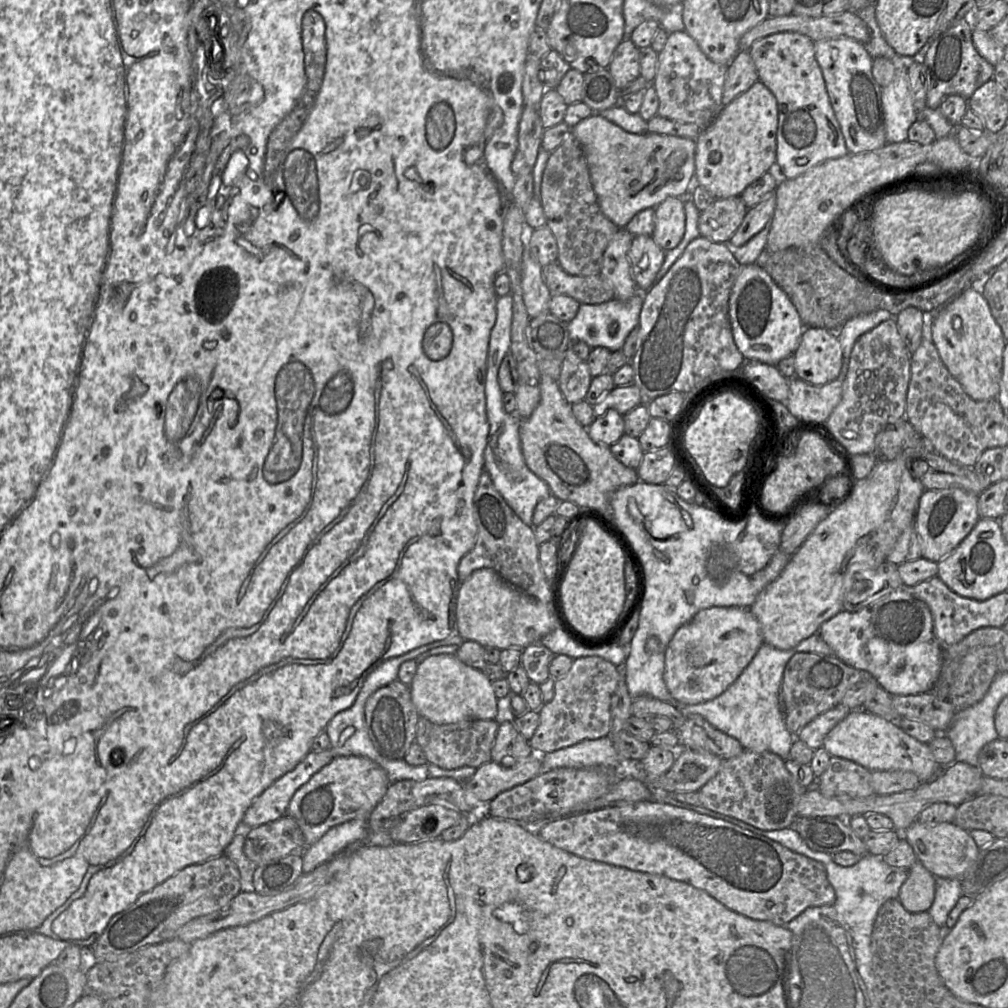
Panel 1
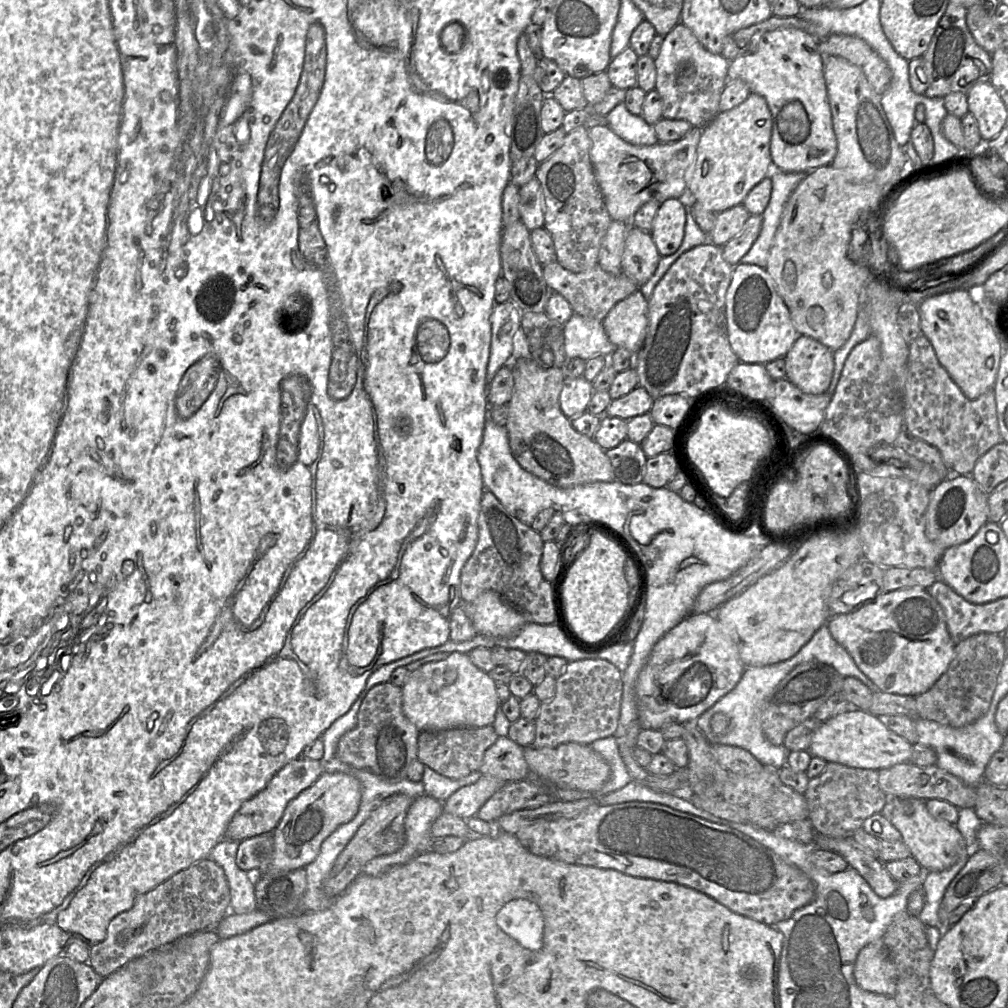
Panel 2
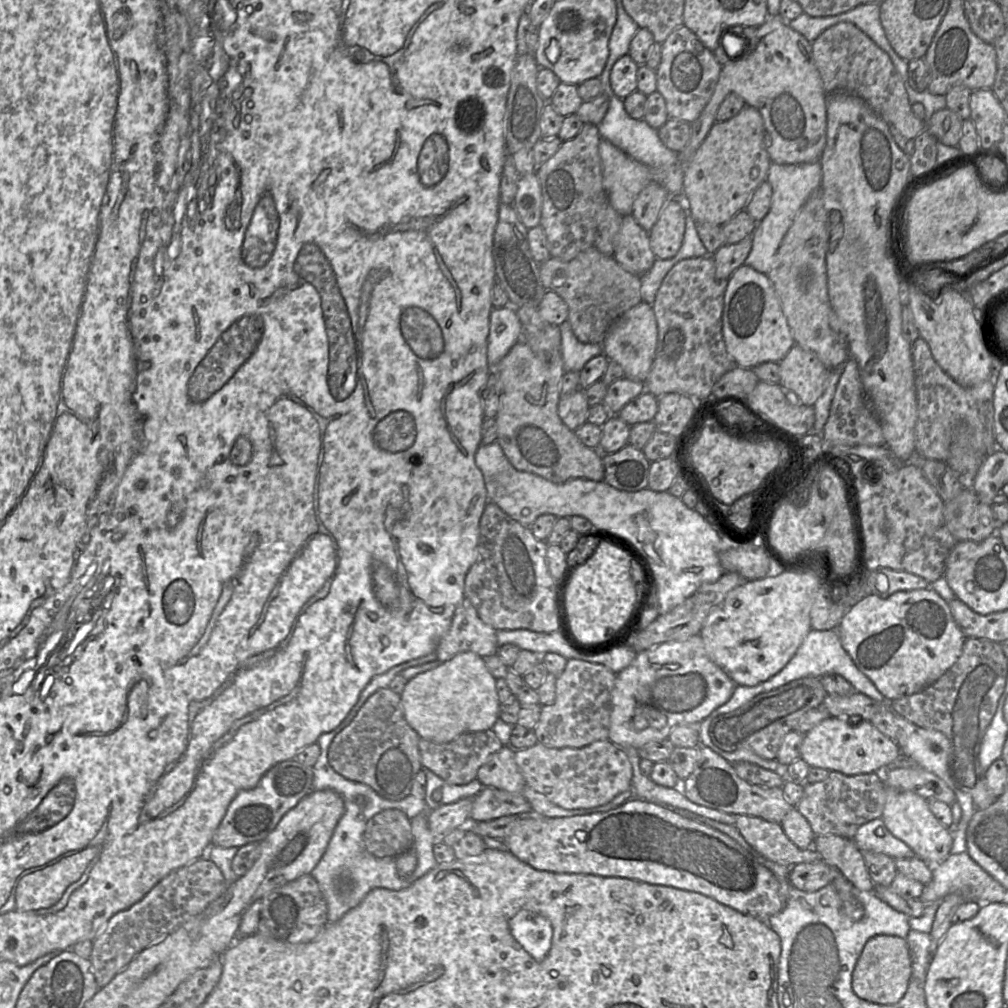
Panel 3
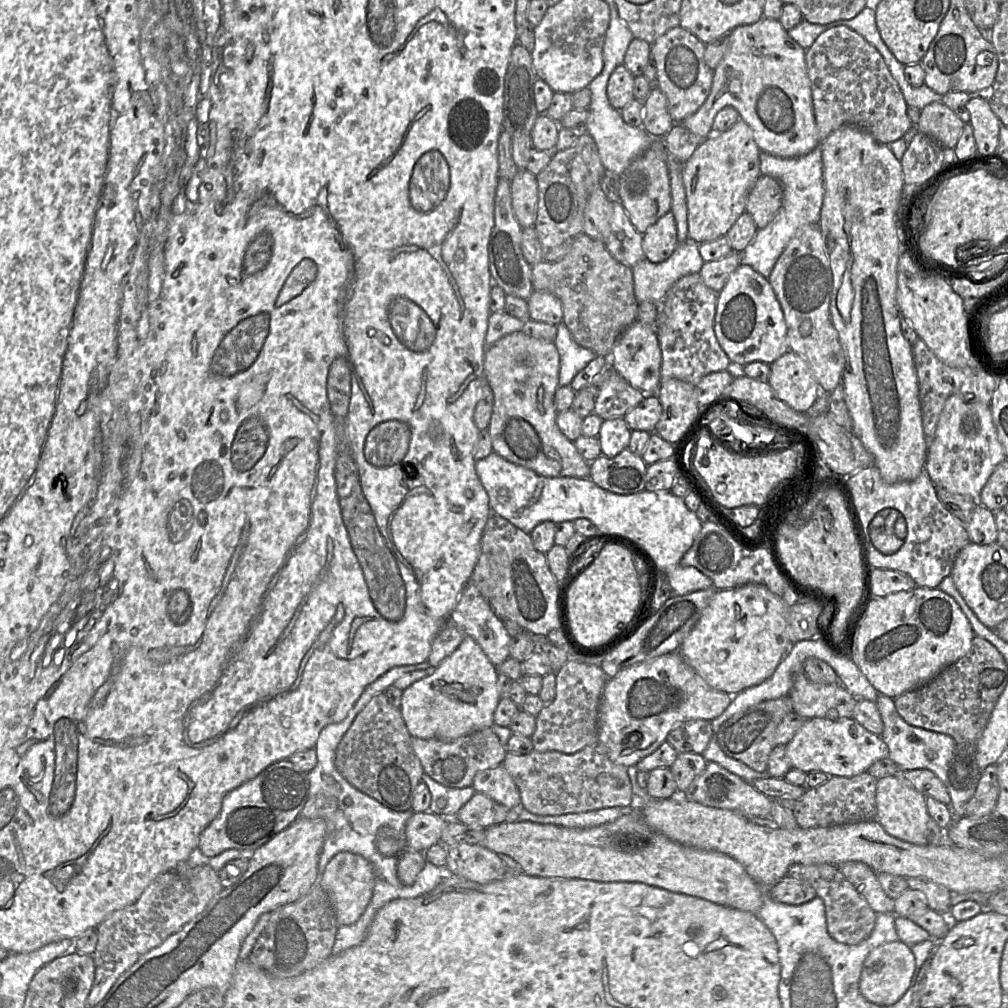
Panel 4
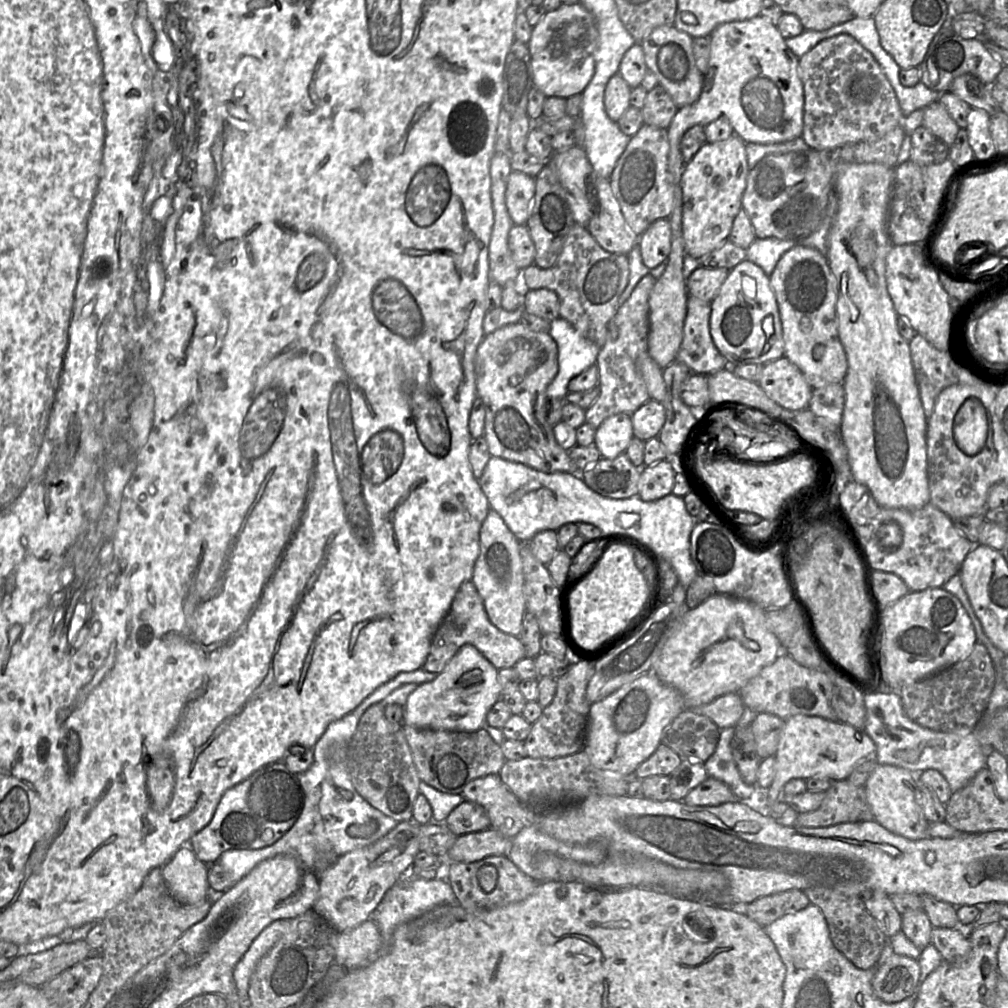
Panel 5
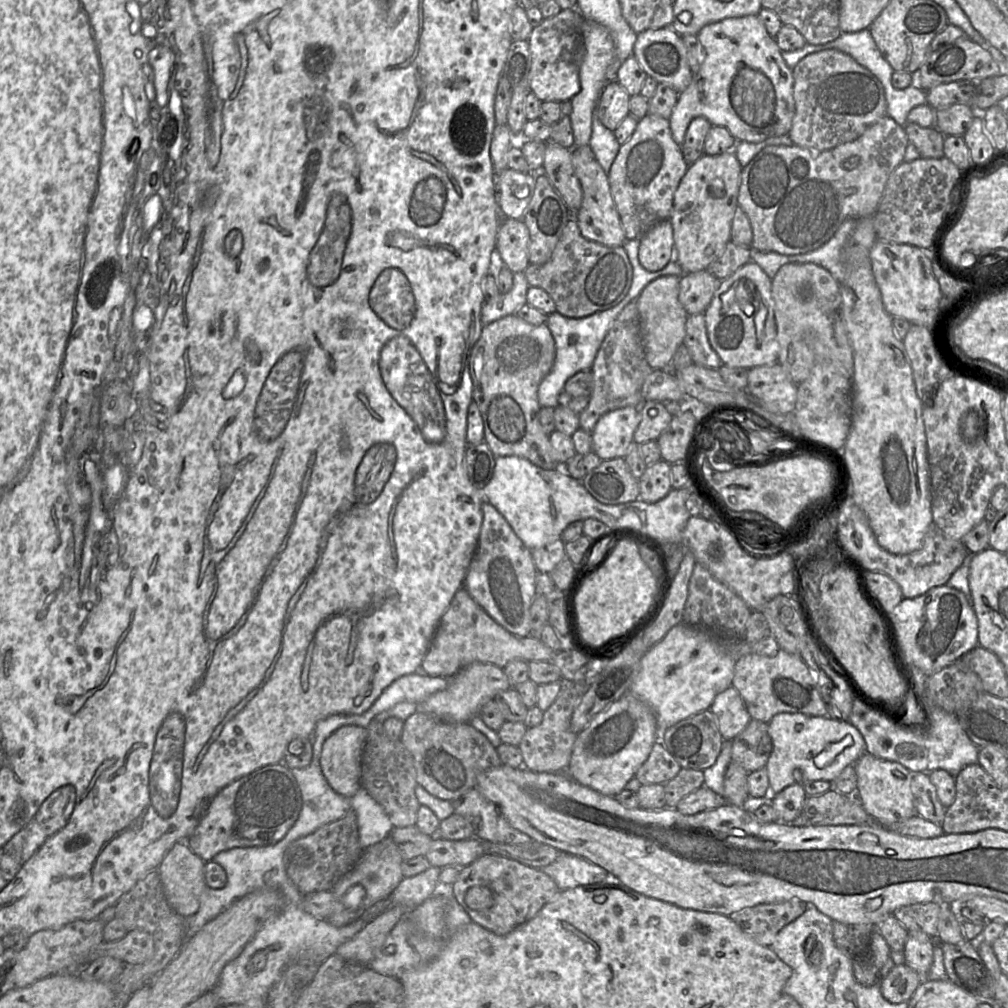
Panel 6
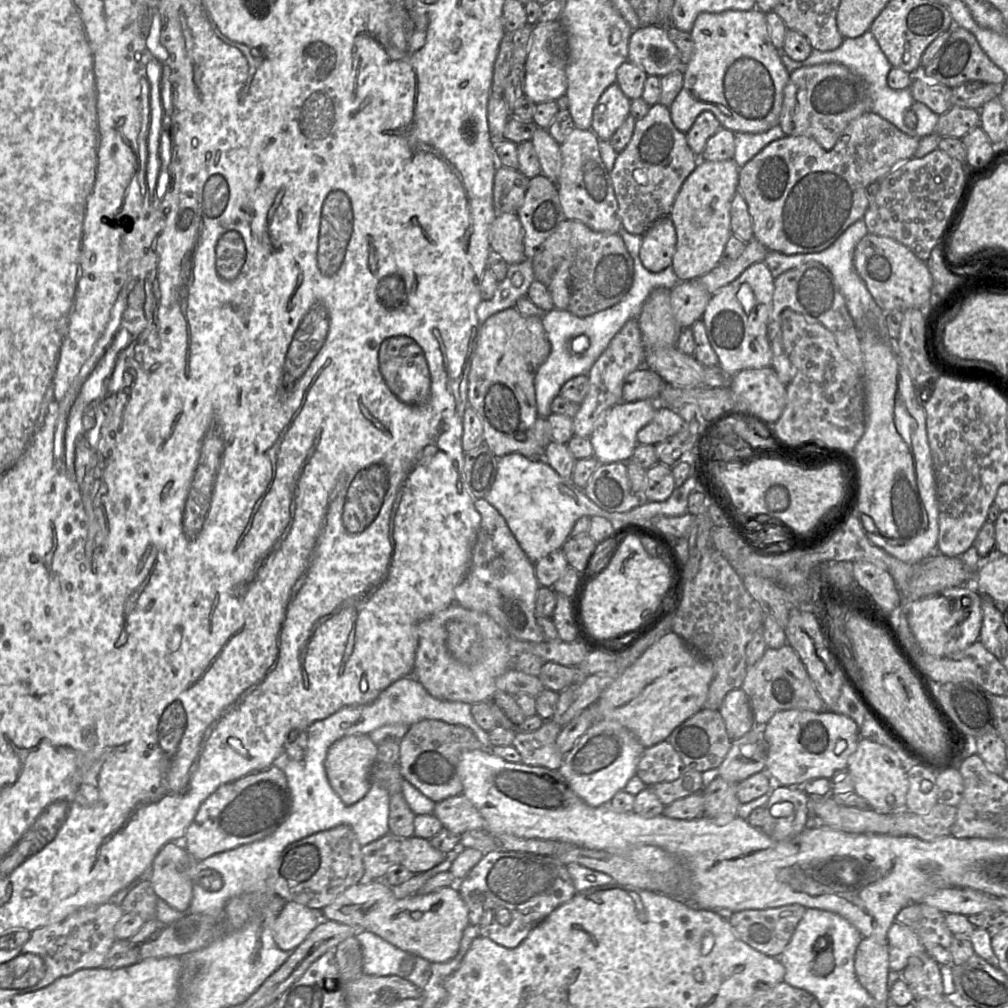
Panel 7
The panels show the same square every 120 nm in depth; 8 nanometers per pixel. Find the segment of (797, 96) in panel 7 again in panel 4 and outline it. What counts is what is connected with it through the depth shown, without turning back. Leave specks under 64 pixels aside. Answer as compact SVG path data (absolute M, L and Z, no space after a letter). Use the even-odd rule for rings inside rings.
M839 25L824 31L806 50L805 59L811 82L813 110L819 143L842 126L855 126L869 133L879 143L888 145L902 138L913 125L907 115L908 105L883 56L854 30Z

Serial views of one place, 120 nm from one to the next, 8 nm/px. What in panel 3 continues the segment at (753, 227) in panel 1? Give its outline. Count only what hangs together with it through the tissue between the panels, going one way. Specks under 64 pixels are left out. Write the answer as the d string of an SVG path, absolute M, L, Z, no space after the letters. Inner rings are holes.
M748 236L735 244L722 245L713 256L716 276L729 280L736 269L745 264L752 247L752 236Z

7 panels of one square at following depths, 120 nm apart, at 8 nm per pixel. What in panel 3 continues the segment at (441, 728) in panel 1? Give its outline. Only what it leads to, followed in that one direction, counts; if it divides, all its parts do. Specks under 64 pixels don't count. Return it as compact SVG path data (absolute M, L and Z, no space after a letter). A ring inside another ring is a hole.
M492 729L480 732L464 733L448 743L435 743L420 738L419 750L422 769L429 769L448 784L467 785L477 778L479 768L486 763L489 756L499 751L503 744Z

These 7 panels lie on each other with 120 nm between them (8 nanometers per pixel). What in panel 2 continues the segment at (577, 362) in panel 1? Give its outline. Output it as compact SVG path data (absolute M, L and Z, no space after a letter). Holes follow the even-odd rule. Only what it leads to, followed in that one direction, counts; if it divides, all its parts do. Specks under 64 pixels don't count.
M583 376L564 379L559 398L564 415L571 419L585 412L593 392L592 383Z

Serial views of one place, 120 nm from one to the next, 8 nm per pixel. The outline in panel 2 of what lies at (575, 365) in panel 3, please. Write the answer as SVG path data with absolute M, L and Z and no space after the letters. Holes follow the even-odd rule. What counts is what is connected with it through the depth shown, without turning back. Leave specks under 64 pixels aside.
M573 313L563 325L565 355L584 361L597 356L610 355L617 348L607 337L602 321L587 319Z

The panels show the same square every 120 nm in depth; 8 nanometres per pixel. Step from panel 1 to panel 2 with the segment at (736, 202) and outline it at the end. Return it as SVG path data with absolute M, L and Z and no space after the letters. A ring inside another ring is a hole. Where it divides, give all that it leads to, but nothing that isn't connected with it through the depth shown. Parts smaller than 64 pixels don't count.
M743 204L716 214L715 225L708 235L708 240L716 246L723 247L742 231L749 216L750 213Z

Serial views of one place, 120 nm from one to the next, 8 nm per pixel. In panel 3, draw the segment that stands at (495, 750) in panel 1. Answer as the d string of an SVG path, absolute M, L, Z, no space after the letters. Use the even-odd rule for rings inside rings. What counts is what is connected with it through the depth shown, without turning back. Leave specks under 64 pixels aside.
M503 746L491 754L477 774L484 787L493 787L510 793L522 793L525 780L515 762L515 749Z

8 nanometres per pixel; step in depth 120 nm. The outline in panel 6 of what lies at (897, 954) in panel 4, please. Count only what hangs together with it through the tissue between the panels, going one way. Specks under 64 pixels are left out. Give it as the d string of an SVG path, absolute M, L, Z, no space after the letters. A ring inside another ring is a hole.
M894 965L889 973L881 979L880 990L882 995L892 1003L909 1001L918 986L918 973L908 965Z

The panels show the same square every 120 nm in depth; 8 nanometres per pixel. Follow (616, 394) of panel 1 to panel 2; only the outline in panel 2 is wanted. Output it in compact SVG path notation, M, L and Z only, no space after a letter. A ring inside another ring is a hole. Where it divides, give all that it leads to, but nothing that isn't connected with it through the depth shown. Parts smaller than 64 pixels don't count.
M642 386L618 399L612 399L603 415L619 417L626 421L650 411L654 398Z

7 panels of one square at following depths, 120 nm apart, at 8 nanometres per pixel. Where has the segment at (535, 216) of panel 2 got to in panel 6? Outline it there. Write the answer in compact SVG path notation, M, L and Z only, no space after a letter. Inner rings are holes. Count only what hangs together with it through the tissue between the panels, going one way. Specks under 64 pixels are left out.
M509 168L496 174L500 222L502 218L522 219L535 189L535 174Z

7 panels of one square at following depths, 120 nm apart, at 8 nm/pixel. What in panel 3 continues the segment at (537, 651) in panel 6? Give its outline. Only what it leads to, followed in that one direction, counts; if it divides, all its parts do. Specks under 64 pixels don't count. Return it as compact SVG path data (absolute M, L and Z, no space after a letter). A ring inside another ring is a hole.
M464 597L435 652L437 660L446 662L467 651L487 657L497 654L498 649L496 630L481 620L472 603Z

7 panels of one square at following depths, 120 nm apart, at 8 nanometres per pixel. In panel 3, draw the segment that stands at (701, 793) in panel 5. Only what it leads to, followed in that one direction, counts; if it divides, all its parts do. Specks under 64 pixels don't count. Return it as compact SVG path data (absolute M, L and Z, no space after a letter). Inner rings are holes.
M702 745L697 748L700 752L699 760L692 773L683 781L683 794L693 803L729 814L753 816L779 824L793 808L785 799L782 787L766 788L748 783L740 778L733 765L720 755Z

